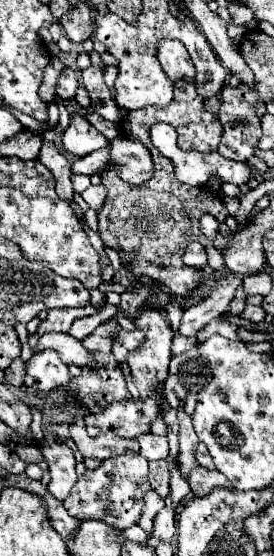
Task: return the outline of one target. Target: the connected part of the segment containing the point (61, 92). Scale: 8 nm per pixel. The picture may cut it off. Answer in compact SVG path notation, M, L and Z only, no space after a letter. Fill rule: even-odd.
M65 68L57 80L57 96L63 100L73 100L75 90L77 90L77 76L71 68Z

